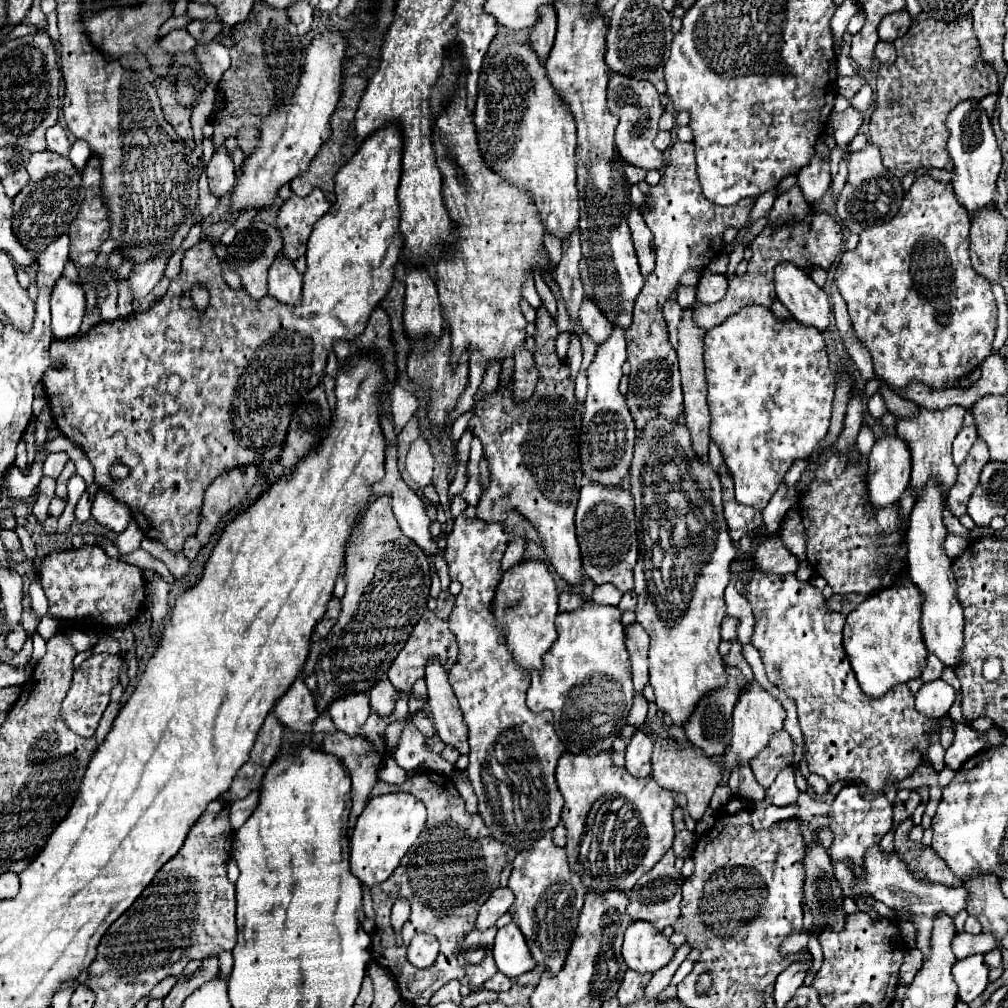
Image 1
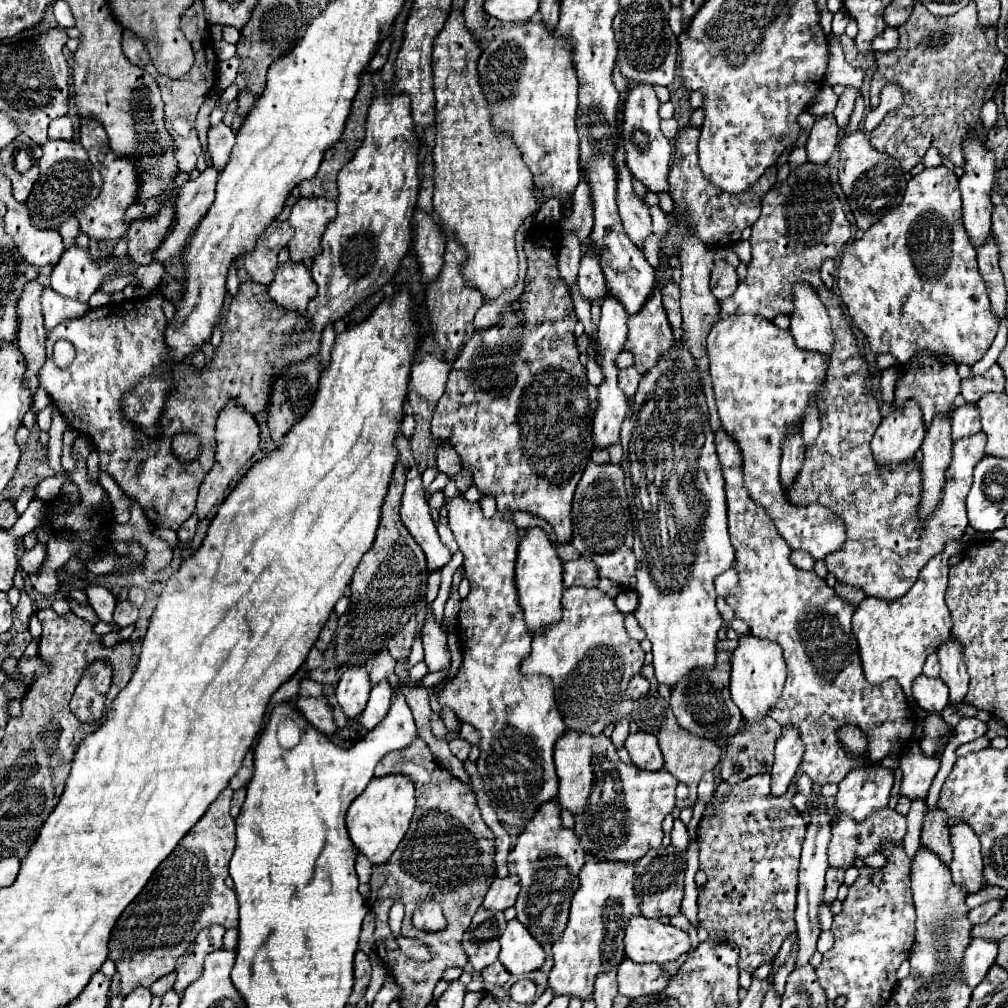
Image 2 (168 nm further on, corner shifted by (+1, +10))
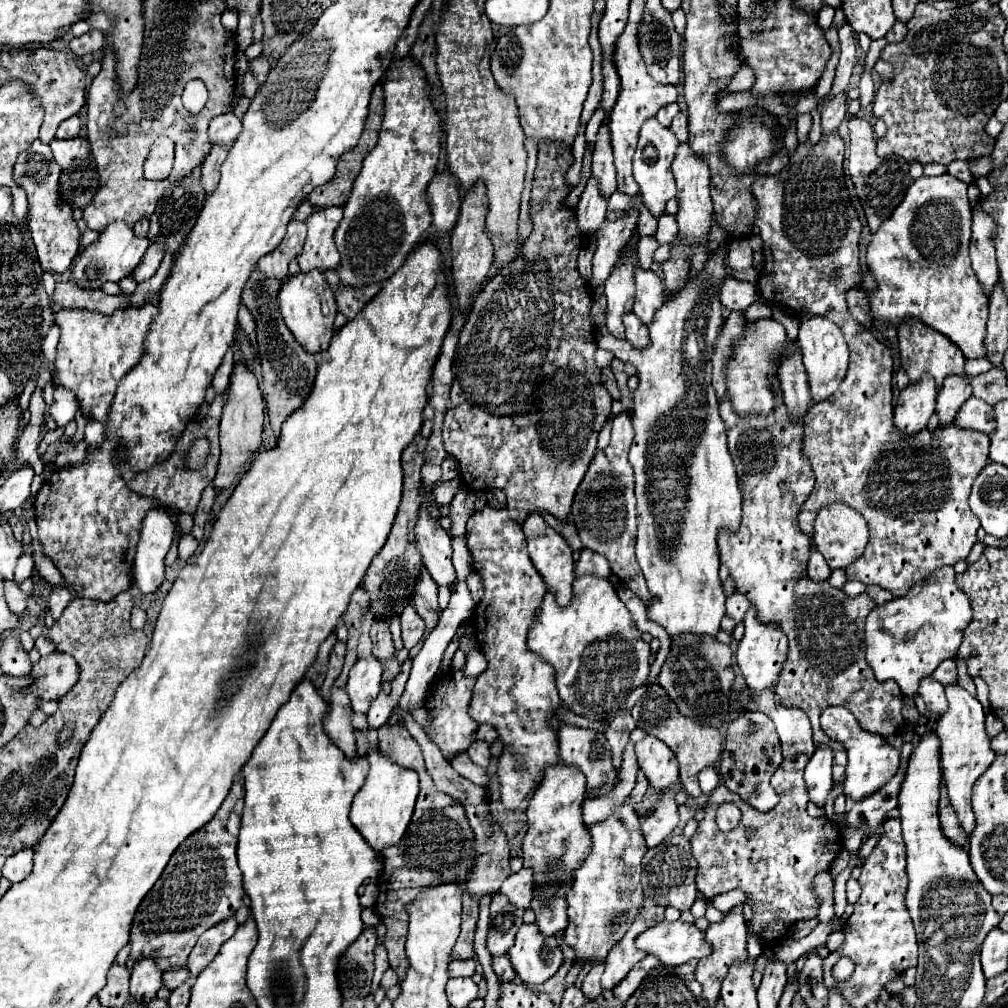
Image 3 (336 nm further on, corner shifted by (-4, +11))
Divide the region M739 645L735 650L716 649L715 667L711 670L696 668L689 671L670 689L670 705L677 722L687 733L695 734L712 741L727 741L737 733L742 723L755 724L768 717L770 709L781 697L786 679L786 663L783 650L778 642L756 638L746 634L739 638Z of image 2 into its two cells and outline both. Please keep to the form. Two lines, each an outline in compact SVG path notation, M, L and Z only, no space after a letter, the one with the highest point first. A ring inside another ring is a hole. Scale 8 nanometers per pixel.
M746 634L739 638L739 645L731 653L731 699L741 711L744 723L755 724L768 717L770 709L781 697L786 679L786 663L778 642Z
M716 649L714 668L693 669L670 689L671 711L687 733L725 742L740 729L743 723L741 711L731 699L730 693L731 653L732 651Z

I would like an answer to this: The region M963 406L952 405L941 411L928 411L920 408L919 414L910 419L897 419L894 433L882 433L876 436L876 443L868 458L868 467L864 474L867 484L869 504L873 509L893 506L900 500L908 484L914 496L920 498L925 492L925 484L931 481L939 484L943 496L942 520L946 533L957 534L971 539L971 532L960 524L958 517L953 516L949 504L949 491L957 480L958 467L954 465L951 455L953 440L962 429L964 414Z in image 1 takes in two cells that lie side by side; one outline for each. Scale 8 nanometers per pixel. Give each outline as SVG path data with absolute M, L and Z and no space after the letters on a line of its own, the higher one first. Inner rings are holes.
M952 405L941 411L928 411L926 408L920 408L919 414L910 419L897 419L894 434L899 436L911 455L911 476L909 480L910 488L914 492L914 496L920 498L925 492L925 484L931 481L939 484L943 496L942 520L946 528L946 533L957 534L971 539L971 532L960 524L958 517L953 516L949 504L949 491L953 488L957 480L958 467L954 465L951 455L953 440L962 429L964 414L966 414L963 406Z
M894 433L882 434L886 436L882 436L882 438L880 438L880 435L876 436L876 443L869 454L868 467L864 474L868 501L873 509L886 508L897 504L904 494L911 476L911 455L906 443Z

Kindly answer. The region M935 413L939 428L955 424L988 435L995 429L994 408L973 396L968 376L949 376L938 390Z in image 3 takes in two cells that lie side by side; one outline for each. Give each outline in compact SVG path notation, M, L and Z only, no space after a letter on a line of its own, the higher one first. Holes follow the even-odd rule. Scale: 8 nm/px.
M949 376L938 390L935 413L940 422L939 428L955 424L954 419L962 404L973 396L968 376Z
M971 396L958 410L954 422L962 429L975 430L990 435L995 429L994 408L977 397Z

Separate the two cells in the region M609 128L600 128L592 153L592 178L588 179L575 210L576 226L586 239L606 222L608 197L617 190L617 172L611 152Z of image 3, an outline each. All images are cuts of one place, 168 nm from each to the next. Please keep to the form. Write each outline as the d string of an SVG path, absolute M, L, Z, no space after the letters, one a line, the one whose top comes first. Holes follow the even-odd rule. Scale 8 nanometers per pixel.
M600 128L596 136L594 153L592 153L592 178L598 184L603 200L608 200L617 190L617 172L611 152L611 136L609 128Z
M593 178L588 179L582 195L580 195L578 206L575 210L576 226L581 237L586 239L597 232L597 229L606 222L606 209L608 200L603 200L598 190L598 184Z

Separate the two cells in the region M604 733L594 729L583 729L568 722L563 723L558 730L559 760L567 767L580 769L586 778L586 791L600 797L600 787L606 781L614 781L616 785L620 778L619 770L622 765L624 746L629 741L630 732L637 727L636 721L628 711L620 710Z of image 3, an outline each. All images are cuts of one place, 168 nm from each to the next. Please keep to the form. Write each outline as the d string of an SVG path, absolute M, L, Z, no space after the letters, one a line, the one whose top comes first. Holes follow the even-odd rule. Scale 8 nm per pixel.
M622 710L609 722L610 726L604 730L604 736L611 747L614 766L620 770L624 746L629 741L630 732L637 727L637 723L631 713Z
M565 722L558 730L558 746L559 760L562 760L567 767L580 769L584 773L588 793L600 797L600 787L606 781L614 781L614 785L616 785L620 773L614 766L613 753L604 733L598 733L594 729L583 729Z

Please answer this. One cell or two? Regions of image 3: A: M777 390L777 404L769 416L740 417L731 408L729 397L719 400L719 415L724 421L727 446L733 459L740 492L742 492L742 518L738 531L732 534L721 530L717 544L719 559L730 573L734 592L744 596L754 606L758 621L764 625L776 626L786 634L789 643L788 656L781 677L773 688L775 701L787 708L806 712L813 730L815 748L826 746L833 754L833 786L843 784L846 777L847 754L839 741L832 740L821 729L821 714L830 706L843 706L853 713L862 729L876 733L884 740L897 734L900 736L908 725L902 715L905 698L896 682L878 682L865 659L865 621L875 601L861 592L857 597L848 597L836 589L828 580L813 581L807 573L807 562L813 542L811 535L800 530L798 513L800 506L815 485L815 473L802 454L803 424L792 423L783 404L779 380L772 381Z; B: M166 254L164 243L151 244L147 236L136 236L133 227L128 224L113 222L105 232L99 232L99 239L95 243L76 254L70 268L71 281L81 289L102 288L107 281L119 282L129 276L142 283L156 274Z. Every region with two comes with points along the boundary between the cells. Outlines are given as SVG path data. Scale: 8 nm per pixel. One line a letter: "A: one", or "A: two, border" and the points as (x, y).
A: one
B: two, border (150, 243), (144, 255), (130, 273), (131, 275)

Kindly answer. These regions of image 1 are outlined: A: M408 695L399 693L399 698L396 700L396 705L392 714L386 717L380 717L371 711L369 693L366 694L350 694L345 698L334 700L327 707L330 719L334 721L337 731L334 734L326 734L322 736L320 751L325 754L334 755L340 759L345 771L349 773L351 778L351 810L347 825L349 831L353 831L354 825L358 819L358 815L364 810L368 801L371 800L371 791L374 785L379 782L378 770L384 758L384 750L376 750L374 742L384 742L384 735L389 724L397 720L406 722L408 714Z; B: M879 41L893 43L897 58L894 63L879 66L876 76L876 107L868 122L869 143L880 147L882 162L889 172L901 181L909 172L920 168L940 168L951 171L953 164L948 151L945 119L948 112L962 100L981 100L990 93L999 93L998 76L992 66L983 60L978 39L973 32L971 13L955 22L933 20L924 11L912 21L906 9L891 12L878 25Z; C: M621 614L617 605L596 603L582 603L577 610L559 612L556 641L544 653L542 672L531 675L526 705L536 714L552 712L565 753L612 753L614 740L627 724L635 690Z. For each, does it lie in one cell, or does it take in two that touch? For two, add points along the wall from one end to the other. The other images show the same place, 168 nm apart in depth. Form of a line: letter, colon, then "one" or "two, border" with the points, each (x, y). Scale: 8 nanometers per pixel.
A: two, border (371, 711), (356, 735), (349, 736), (342, 731), (337, 731)
B: two, border (912, 21), (905, 33), (893, 43)
C: one

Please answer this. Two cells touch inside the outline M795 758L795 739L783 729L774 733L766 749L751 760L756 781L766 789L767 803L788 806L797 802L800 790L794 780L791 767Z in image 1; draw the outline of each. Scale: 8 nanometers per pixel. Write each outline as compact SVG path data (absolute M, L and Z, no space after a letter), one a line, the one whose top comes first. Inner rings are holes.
M783 729L774 733L766 749L751 760L750 765L756 781L768 789L776 775L786 767L791 767L795 758L795 739Z
M786 767L776 775L776 779L765 792L767 803L785 807L797 802L801 792L796 786L794 773L792 767Z

